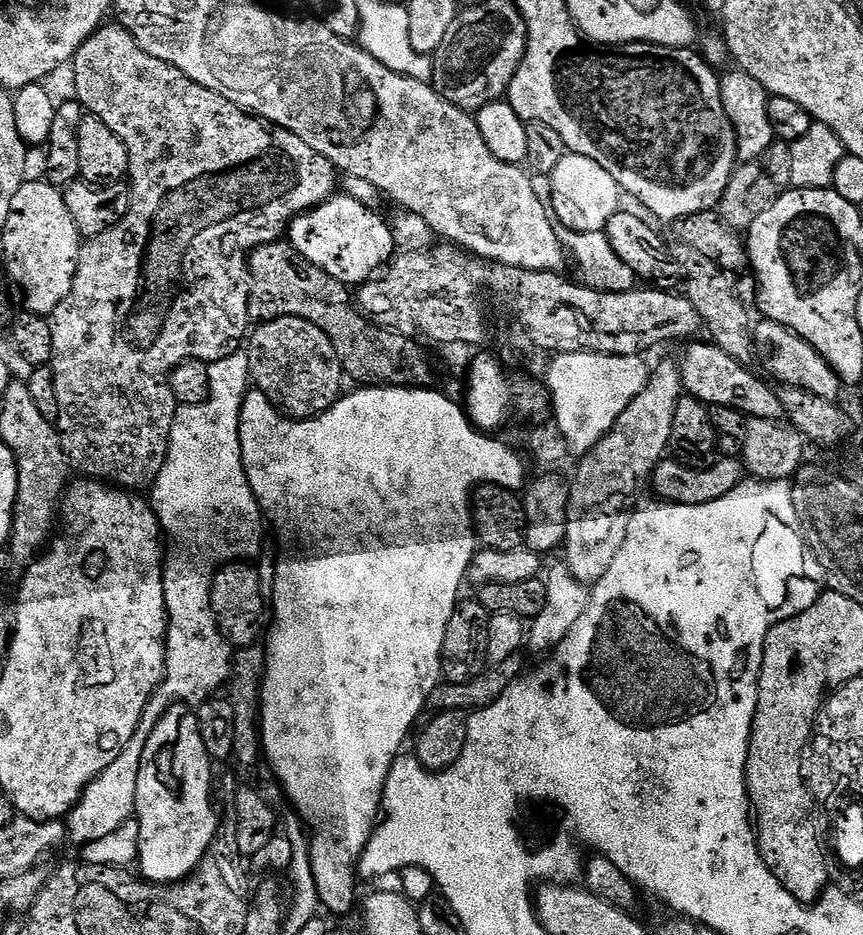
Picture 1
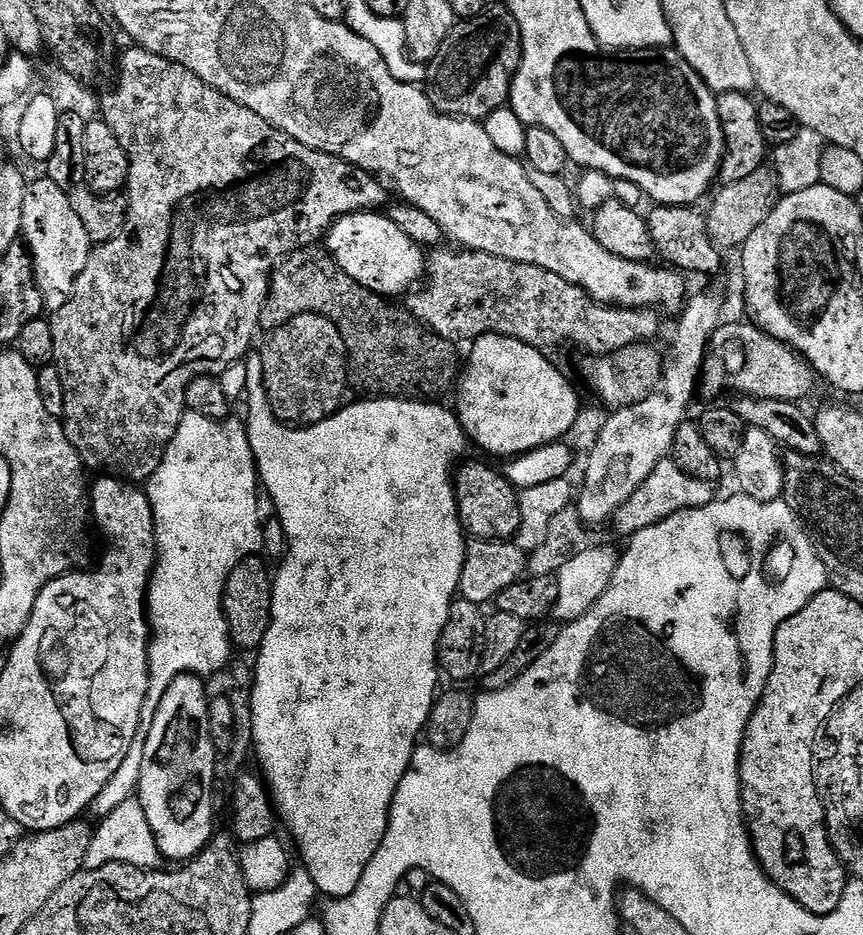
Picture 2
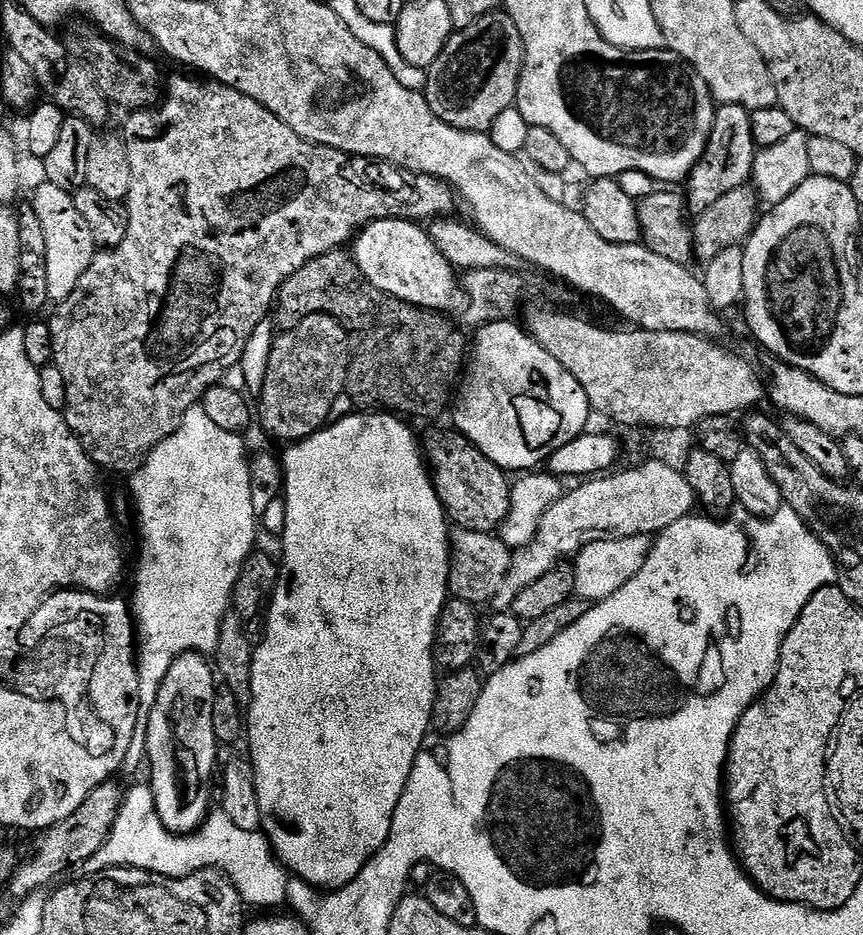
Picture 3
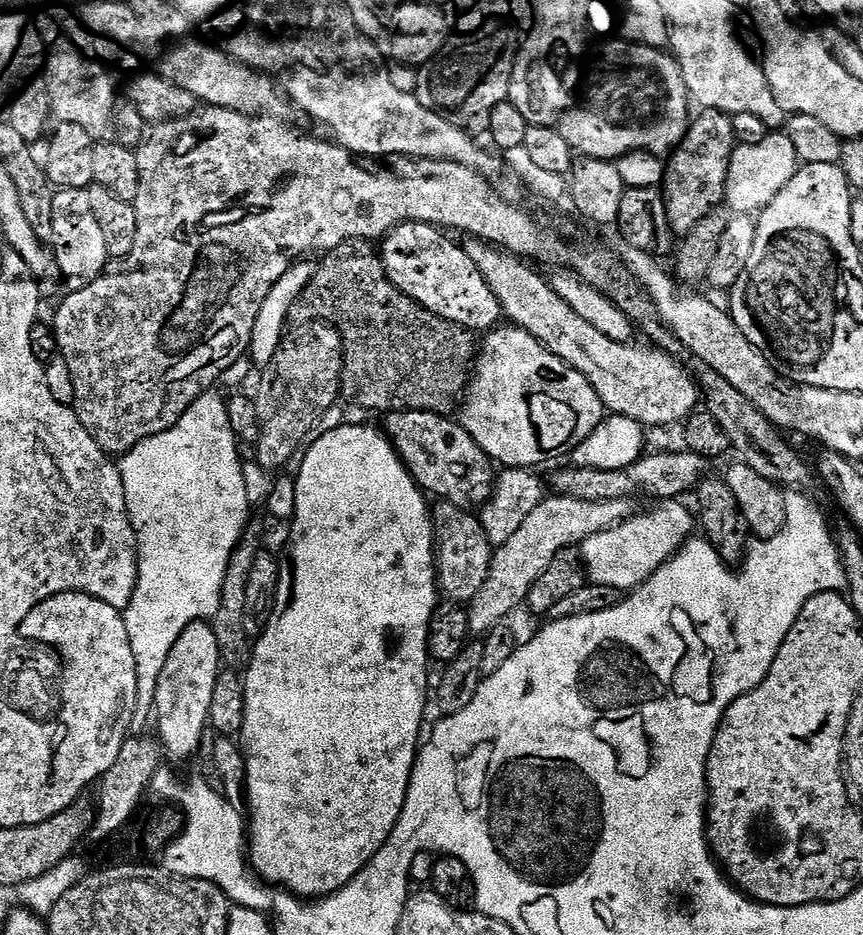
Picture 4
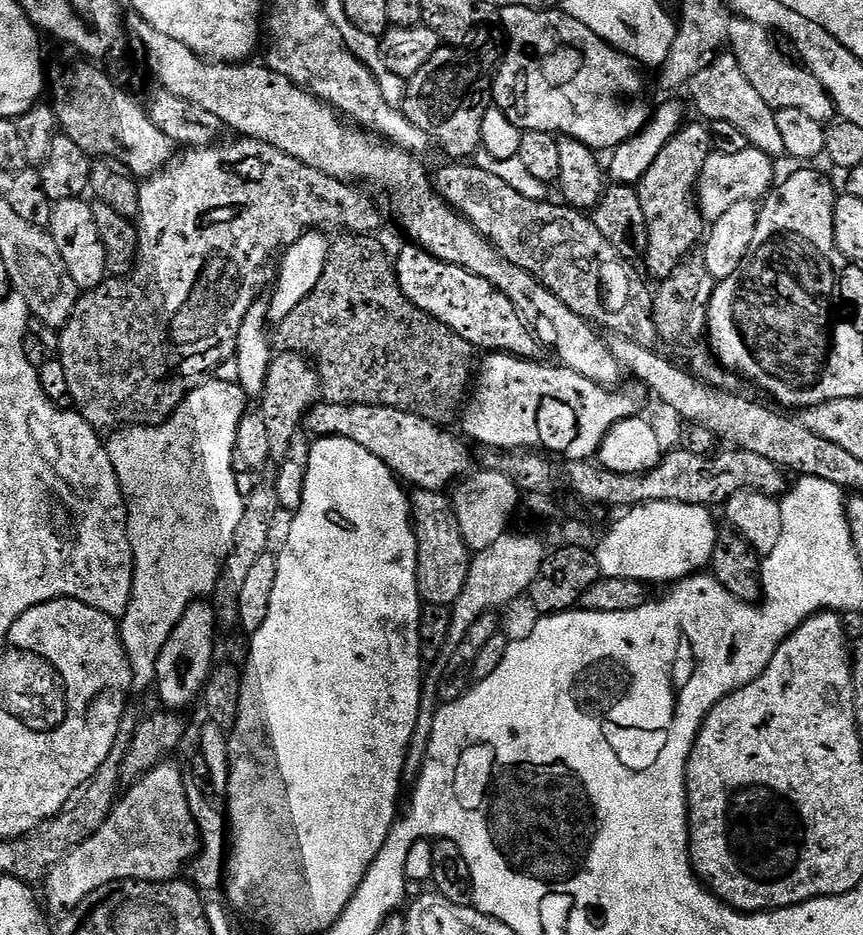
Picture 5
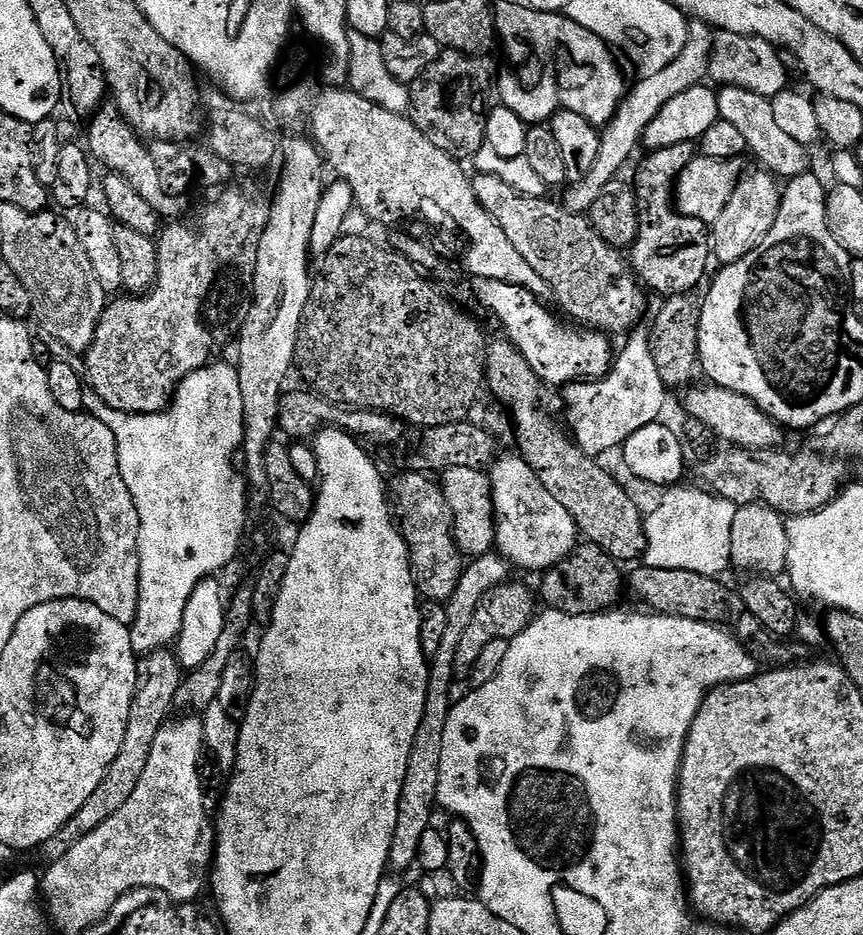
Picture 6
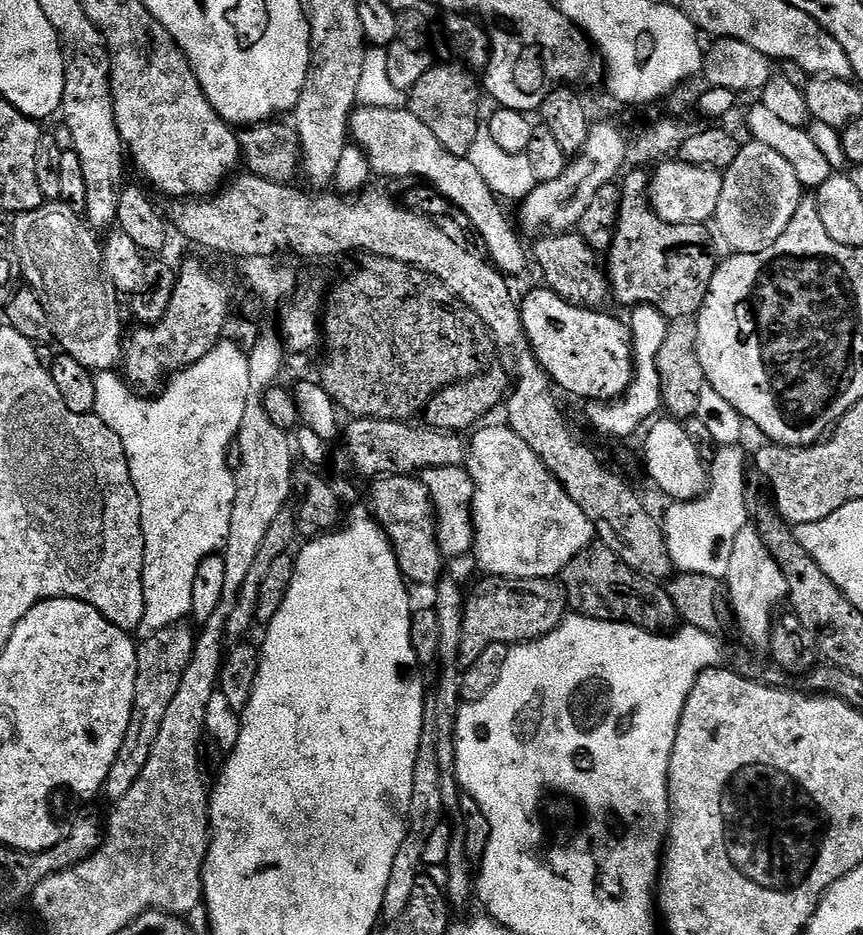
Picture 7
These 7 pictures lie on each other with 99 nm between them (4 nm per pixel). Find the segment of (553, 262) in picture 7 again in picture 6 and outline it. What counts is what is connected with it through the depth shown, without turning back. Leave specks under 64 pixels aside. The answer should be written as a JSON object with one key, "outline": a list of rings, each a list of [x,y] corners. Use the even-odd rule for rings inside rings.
{"outline":[[[481,173],[475,175],[472,180],[472,189],[475,197],[483,204],[483,208],[505,231],[506,238],[513,243],[518,254],[521,254],[522,258],[550,286],[553,299],[560,303],[559,311],[565,317],[573,316],[573,318],[568,318],[575,321],[577,325],[605,334],[631,333],[643,321],[640,319],[644,316],[643,294],[645,293],[641,290],[635,271],[631,268],[629,261],[625,257],[622,258],[623,253],[617,247],[606,243],[595,232],[591,221],[585,215],[571,213],[561,203],[550,202],[550,199],[545,197],[526,197],[495,175]]]}

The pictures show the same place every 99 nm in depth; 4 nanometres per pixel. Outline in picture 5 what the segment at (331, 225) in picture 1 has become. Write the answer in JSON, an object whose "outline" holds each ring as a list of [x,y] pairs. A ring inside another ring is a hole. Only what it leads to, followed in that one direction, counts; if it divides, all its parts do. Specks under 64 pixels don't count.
{"outline":[[[416,250],[412,257],[404,256],[398,260],[398,275],[413,304],[441,320],[447,328],[463,334],[477,349],[511,352],[525,358],[535,353],[532,351],[536,348],[536,340],[516,309],[517,301],[486,278],[476,276],[457,264],[439,260],[424,250]]]}

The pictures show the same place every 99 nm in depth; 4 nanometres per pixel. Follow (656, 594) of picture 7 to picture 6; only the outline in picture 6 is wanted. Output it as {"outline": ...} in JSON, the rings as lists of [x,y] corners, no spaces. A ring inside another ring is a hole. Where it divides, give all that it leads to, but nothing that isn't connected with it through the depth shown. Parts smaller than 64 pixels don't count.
{"outline":[[[581,543],[562,562],[543,573],[538,596],[553,612],[565,612],[571,616],[598,616],[617,607],[620,595],[625,595],[626,580],[613,560],[596,544]]]}

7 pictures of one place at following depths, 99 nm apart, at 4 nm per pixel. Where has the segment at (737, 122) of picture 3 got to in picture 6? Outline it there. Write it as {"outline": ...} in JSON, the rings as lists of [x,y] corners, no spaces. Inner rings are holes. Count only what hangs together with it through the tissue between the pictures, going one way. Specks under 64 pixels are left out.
{"outline":[[[691,143],[649,151],[634,179],[640,229],[630,249],[630,264],[639,283],[645,289],[653,288],[660,298],[683,296],[696,290],[692,288],[703,282],[708,272],[708,256],[710,260],[713,255],[709,225],[698,218],[683,216],[674,203],[675,182],[693,155]]]}

